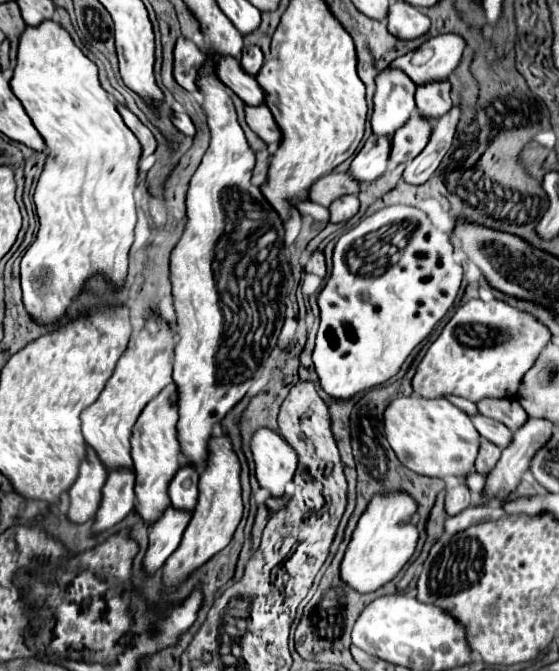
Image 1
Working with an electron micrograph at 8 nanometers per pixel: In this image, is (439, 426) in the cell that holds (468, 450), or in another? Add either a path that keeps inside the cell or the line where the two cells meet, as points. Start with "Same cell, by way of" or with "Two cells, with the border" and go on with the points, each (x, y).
Same cell, by way of (451, 441)

